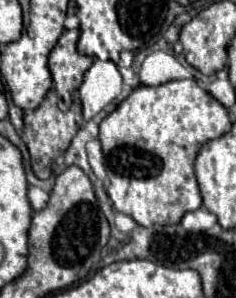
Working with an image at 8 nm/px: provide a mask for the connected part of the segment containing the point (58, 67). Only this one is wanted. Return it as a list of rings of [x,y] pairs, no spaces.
[[[79,29],[65,31],[49,55],[49,71],[53,75],[55,89],[63,100],[79,89],[85,71],[93,65],[91,57],[77,51],[77,39]]]

